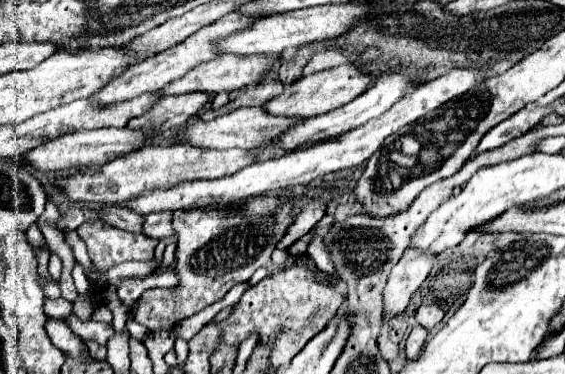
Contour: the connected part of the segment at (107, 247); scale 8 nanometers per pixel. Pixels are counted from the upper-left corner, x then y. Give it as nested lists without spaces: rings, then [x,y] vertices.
[[[86,221],[76,231],[86,243],[92,267],[96,271],[108,271],[124,261],[148,261],[154,257],[158,243],[142,233],[122,231],[102,221]]]

